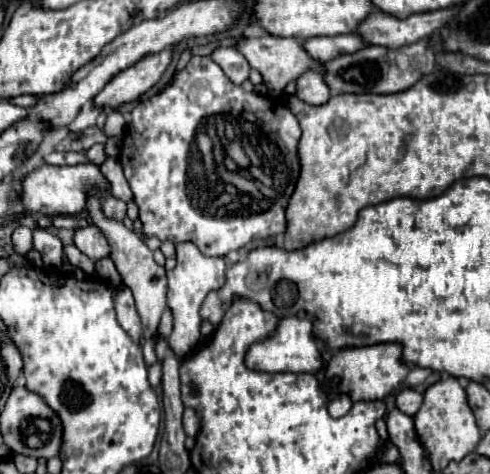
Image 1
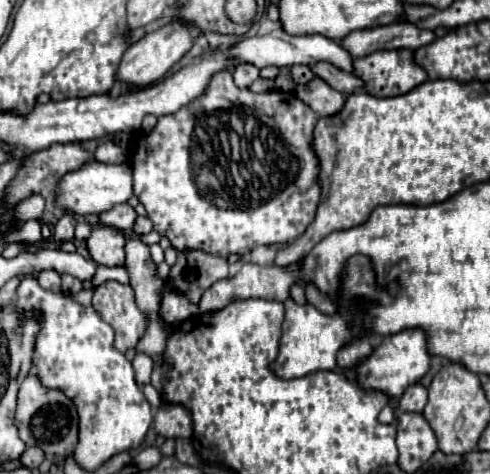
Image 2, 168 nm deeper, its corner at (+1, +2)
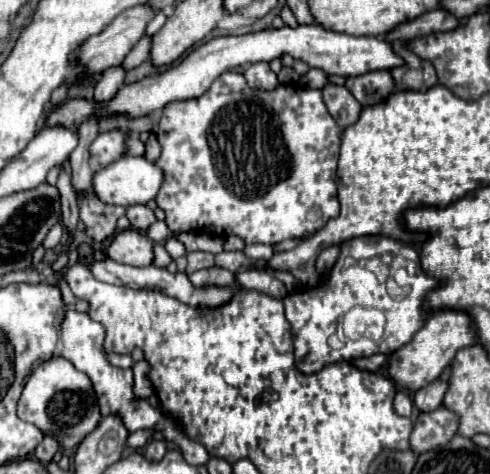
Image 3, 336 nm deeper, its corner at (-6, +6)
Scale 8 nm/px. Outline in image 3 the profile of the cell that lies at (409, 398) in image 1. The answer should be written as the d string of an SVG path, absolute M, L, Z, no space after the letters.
M434 380L432 384L424 386L422 390L418 390L418 392L414 394L414 404L416 404L418 410L422 410L422 412L432 412L432 410L436 410L436 408L442 404L446 390L448 390L448 382Z

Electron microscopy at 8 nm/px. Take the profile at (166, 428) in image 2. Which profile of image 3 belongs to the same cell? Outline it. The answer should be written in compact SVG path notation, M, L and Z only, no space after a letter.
M140 430L140 432L132 432L126 440L126 446L130 448L140 448L146 444L146 440L152 436L152 430Z

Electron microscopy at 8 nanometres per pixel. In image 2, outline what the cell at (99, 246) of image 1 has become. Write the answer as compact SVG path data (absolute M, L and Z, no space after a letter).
M107 226L95 228L87 238L87 250L91 258L103 266L123 266L125 262L123 246L125 234Z

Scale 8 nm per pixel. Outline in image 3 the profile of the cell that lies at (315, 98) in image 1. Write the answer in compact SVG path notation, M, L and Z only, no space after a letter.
M328 84L328 86L324 86L322 94L324 94L324 102L326 102L332 118L338 122L338 126L342 130L358 120L362 106L358 104L358 100L350 94L350 90L346 86Z

